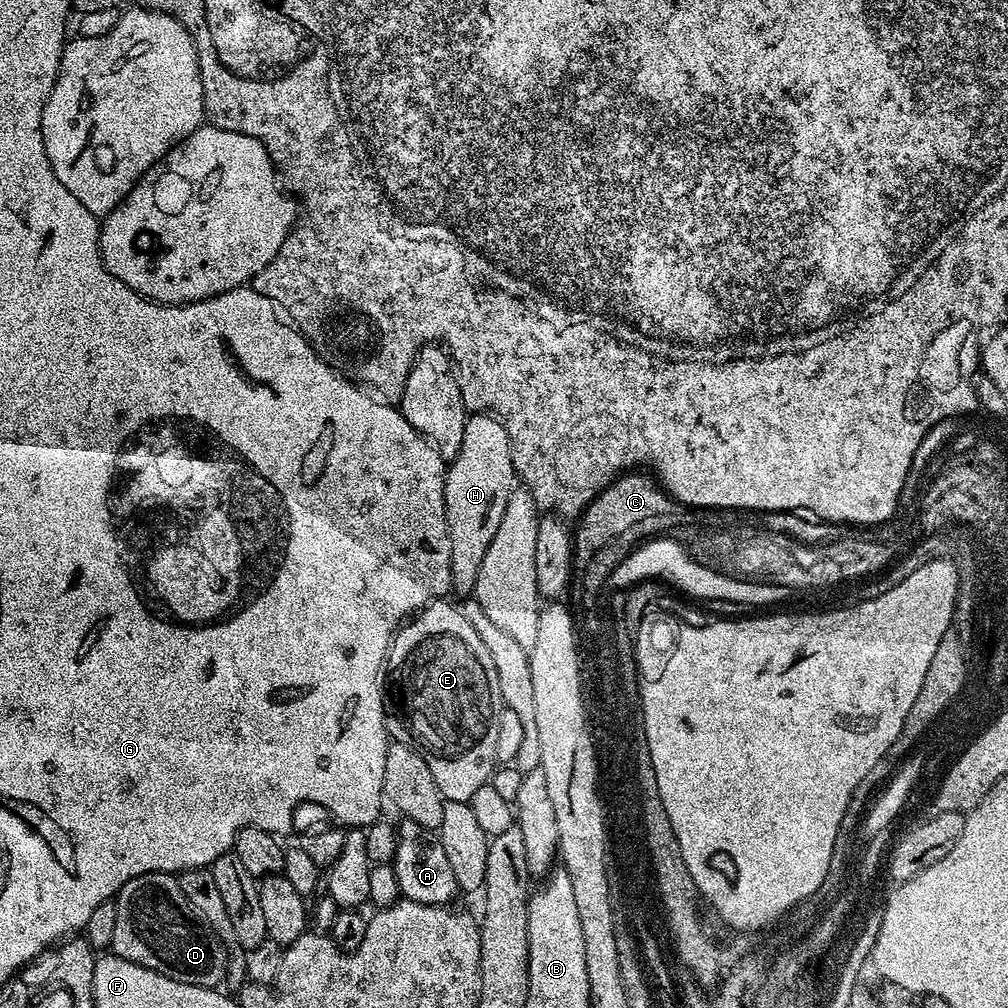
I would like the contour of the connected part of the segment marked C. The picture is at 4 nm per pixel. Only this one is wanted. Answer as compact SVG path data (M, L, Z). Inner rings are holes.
M640 470L625 472L610 486L606 486L600 493L584 507L574 524L572 535L572 562L577 569L583 569L591 560L597 559L605 550L607 544L616 539L627 537L632 529L636 528L662 528L666 534L671 533L670 524L674 530L681 527L684 520L685 505L678 503L668 495L651 475Z

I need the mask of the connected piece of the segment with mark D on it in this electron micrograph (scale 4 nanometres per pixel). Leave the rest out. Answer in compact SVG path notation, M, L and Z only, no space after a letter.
M151 872L150 874L142 874L138 878L130 878L130 882L126 882L122 886L122 890L117 892L115 897L116 915L114 925L114 938L112 939L112 946L110 949L111 955L121 956L126 962L134 962L138 966L144 966L146 970L154 970L159 976L166 978L174 978L174 982L186 982L194 986L202 986L203 988L216 988L225 983L224 971L226 971L226 962L228 961L228 953L225 945L220 943L219 936L213 932L209 924L204 923L200 918L200 913L190 906L190 902L186 898L186 894L182 894L180 889L180 881L171 872Z

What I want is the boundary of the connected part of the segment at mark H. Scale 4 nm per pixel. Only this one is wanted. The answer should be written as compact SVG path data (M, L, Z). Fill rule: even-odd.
M492 414L469 415L462 434L462 446L447 465L444 478L444 505L450 534L452 592L460 595L460 598L468 598L475 593L478 570L482 570L482 558L486 558L486 550L490 550L490 542L502 522L502 514L506 514L506 502L510 502L510 494L517 484L514 462L510 458L510 442L503 423Z

